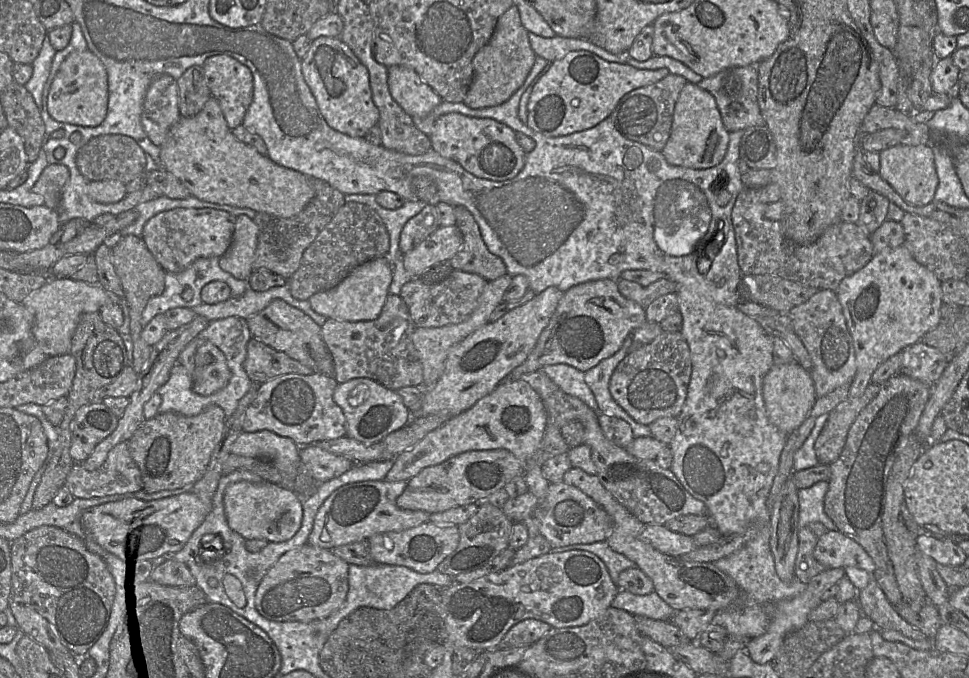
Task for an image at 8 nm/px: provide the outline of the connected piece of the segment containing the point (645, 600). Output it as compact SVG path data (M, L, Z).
M619 590L611 607L621 609L632 616L643 616L654 620L672 621L676 611L655 592L636 595L626 590Z

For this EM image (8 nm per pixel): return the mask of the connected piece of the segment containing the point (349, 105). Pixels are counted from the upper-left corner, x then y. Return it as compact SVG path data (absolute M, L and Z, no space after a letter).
M321 36L313 40L306 56L301 60L301 68L305 82L322 116L331 128L351 137L365 137L367 132L378 123L379 110L372 99L369 72L341 38Z

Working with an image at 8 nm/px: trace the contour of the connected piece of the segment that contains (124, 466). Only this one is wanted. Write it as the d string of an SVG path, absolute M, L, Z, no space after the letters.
M124 441L113 447L101 468L93 471L85 469L80 463L74 463L67 475L64 487L75 498L103 497L116 494L137 493L144 489L140 470L133 460L128 442Z

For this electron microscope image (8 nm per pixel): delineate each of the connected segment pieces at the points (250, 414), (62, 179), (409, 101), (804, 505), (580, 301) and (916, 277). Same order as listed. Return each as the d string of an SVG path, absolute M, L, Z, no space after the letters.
M319 372L310 375L289 373L259 384L256 398L245 412L242 430L272 431L292 439L298 446L308 446L345 436L344 413L333 401L337 386L338 382L334 377Z
M49 164L33 187L33 191L44 197L45 206L57 209L63 194L63 189L69 180L69 169L60 164Z
M388 67L388 86L392 98L411 117L425 117L443 99L411 68Z
M819 481L809 488L798 490L800 528L813 522L821 522L828 530L837 530L837 526L824 511L827 490L827 481Z
M600 279L572 286L564 292L527 359L510 372L505 381L518 380L523 374L553 364L568 364L585 372L615 354L632 330L646 321L644 308L624 297L615 280Z
M905 245L875 253L866 266L841 281L836 294L853 340L856 359L856 374L850 384L849 397L862 395L880 364L907 346L921 341L928 331L937 326L943 304L941 283L931 270L913 258Z

